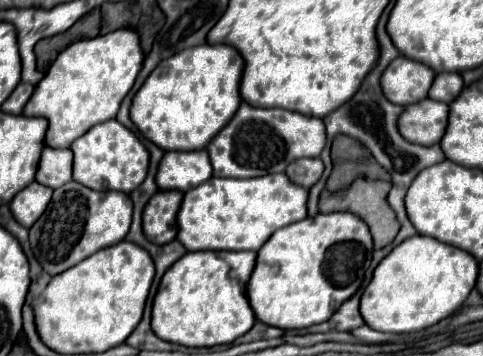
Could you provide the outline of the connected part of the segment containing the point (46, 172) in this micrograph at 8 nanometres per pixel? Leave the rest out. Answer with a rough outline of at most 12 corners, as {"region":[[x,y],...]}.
{"region":[[44,148],[36,182],[60,188],[72,180],[72,152]]}

